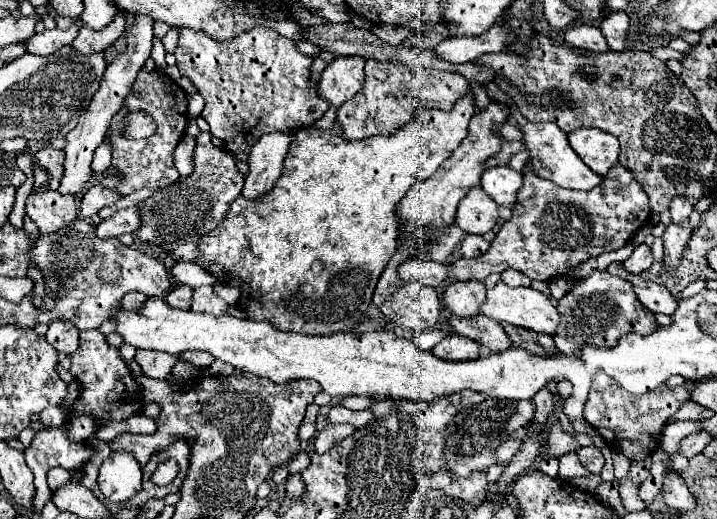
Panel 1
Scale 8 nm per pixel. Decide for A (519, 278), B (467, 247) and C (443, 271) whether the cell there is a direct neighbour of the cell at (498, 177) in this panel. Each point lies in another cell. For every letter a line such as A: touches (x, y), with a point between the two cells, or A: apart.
A: apart
B: apart
C: touches (519, 189)

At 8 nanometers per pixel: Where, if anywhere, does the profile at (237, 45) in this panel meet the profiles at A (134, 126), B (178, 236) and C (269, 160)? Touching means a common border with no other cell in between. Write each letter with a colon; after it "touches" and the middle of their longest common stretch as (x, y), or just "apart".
A: apart
B: touches (231, 154)
C: touches (261, 135)

